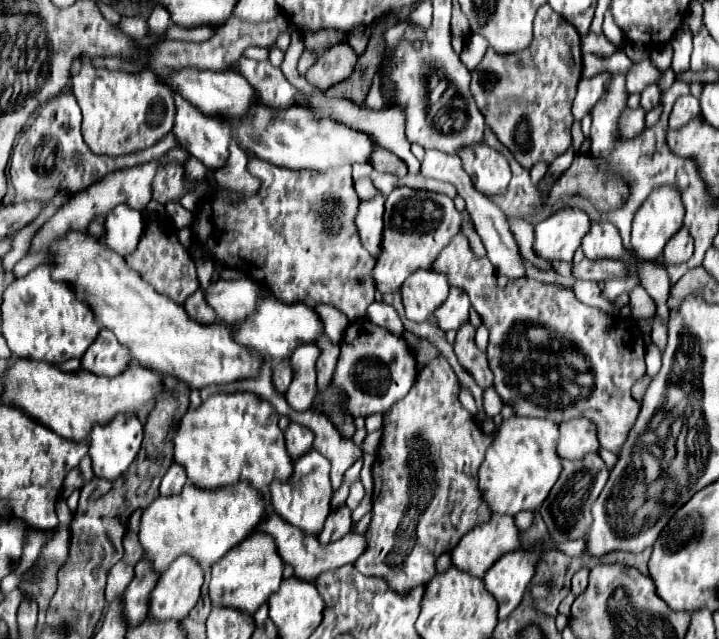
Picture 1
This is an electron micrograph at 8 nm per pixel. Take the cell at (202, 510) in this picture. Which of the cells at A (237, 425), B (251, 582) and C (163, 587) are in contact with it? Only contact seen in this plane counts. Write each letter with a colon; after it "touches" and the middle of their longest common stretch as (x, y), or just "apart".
A: touches (227, 486)
B: touches (232, 548)
C: touches (186, 555)

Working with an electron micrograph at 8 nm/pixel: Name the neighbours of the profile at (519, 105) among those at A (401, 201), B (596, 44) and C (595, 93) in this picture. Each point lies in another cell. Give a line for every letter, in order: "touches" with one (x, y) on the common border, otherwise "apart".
A: apart
B: touches (580, 45)
C: touches (574, 98)

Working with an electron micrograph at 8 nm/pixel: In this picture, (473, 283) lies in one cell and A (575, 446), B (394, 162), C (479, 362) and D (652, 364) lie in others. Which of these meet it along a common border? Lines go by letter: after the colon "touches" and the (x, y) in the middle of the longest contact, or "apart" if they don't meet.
A: touches (593, 424)
B: apart
C: touches (490, 368)
D: touches (644, 360)

